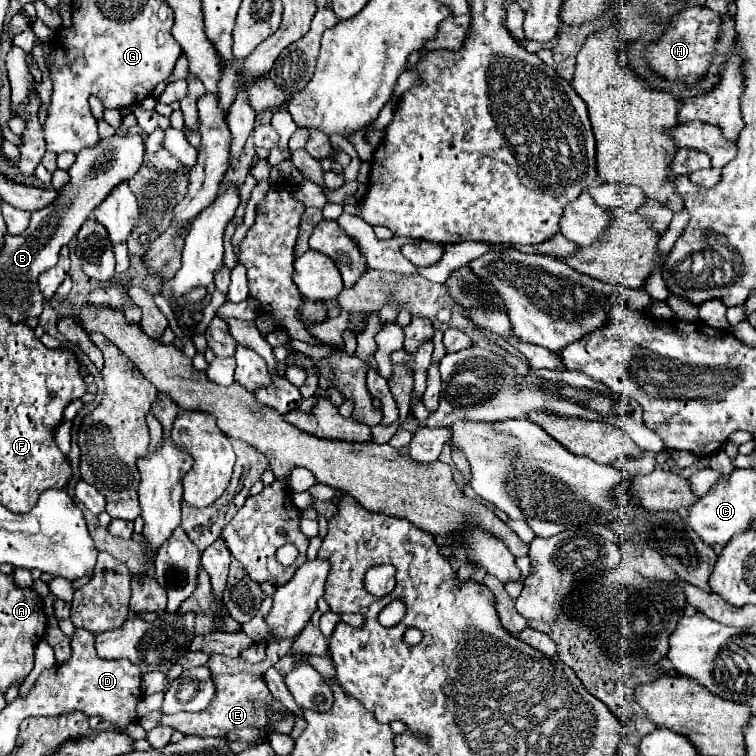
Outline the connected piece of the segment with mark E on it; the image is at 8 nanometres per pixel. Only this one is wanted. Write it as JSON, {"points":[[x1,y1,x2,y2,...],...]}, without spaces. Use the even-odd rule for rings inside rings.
{"points":[[237,673,237,675,213,675,215,697,201,713,175,713,161,715,159,725,173,727,183,735,203,735,203,737,225,737,229,741,263,743,273,733,291,735,295,727,295,717,277,701,267,689,265,677,257,673],[269,707,281,715,279,721,269,721]]}

